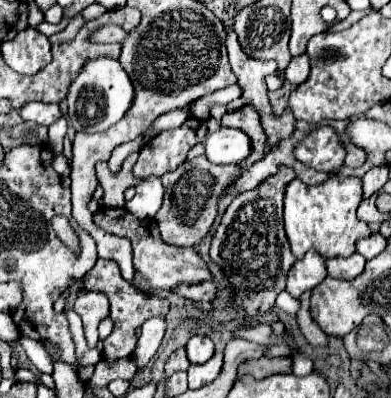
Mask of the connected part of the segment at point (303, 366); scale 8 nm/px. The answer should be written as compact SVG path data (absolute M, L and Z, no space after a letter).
M297 354L293 358L292 373L298 377L303 377L313 372L313 361L303 354Z

